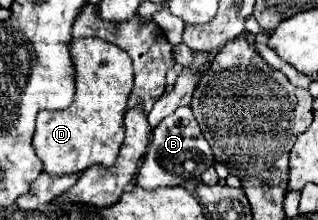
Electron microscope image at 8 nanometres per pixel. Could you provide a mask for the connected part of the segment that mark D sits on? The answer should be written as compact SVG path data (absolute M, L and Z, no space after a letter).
M79 38L71 44L71 56L77 66L75 100L65 110L39 112L33 136L35 154L51 176L79 174L95 164L113 166L125 136L123 116L133 88L133 64L127 52L101 38Z

